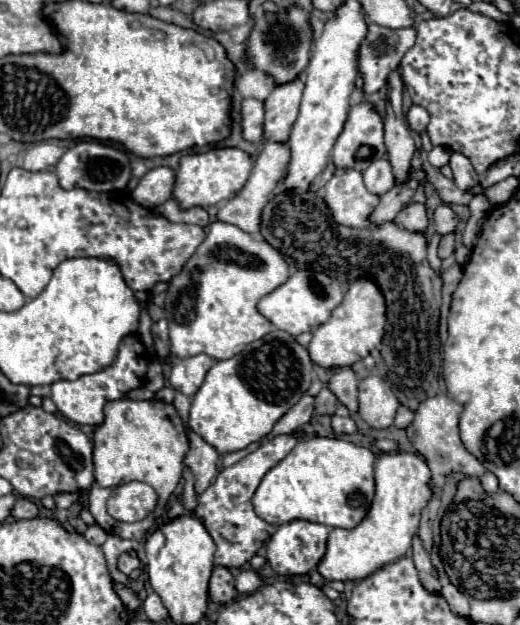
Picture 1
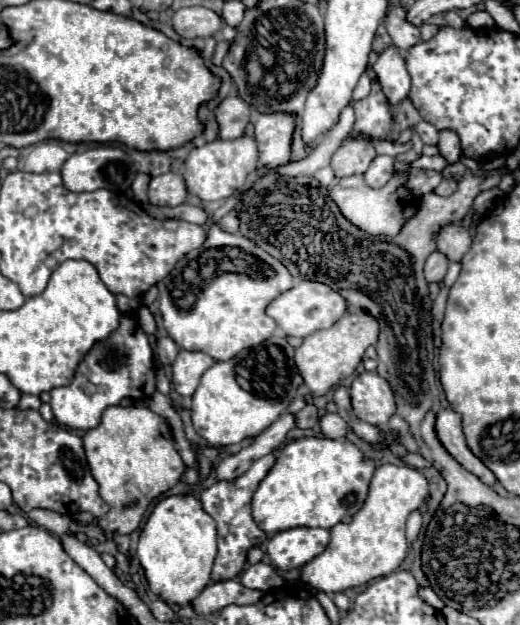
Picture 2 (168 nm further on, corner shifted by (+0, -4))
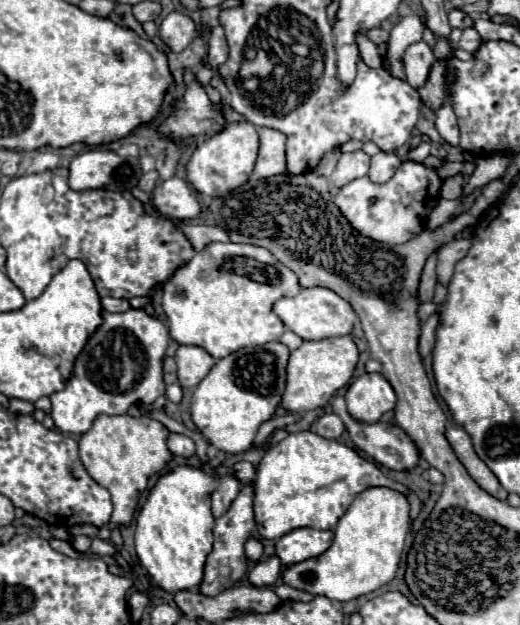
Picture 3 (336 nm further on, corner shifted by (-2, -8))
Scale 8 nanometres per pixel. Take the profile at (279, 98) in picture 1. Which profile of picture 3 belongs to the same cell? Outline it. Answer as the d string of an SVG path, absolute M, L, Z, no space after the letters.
M258 128L260 152L254 168L256 178L268 178L286 172L286 136L272 128Z

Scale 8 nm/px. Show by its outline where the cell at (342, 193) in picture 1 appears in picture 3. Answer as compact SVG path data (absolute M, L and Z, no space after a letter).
M408 160L400 164L396 174L384 184L374 184L366 176L352 180L350 184L340 188L340 192L334 198L334 204L362 236L368 236L384 244L404 244L416 234L420 234L422 228L426 226L428 214L432 212L428 190L434 188L434 206L436 206L440 186L442 180L436 176L436 170Z

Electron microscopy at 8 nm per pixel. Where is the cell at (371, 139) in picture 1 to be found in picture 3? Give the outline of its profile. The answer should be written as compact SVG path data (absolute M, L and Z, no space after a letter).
M356 150L356 152L342 154L340 160L338 160L336 170L330 176L330 182L336 188L342 188L344 184L348 184L348 182L352 182L356 178L366 176L368 174L368 168L370 168L370 156L366 152Z

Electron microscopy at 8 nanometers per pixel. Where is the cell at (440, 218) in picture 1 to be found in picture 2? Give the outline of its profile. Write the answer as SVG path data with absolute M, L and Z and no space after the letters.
M448 224L438 234L438 252L442 252L450 262L460 262L462 256L470 250L472 236L460 224Z

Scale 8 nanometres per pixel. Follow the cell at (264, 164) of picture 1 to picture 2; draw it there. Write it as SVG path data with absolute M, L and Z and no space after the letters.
M228 212L228 214L218 222L218 226L220 226L224 232L236 234L236 232L238 232L238 216L234 216L234 212Z

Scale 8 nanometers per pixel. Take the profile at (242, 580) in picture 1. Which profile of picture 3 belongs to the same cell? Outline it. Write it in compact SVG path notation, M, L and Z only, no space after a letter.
M276 556L266 558L250 570L250 574L248 574L250 584L252 586L274 586L276 580L280 578L280 570L282 570L282 566Z

